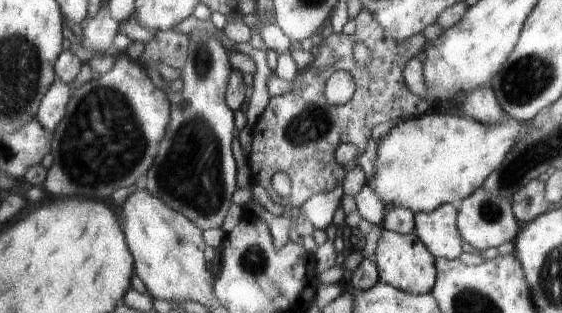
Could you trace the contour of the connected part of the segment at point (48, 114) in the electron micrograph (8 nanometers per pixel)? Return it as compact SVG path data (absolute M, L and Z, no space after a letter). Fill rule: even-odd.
M61 79L54 80L44 97L41 99L36 120L40 122L47 132L54 132L58 122L64 118L64 110L71 98L72 86Z

